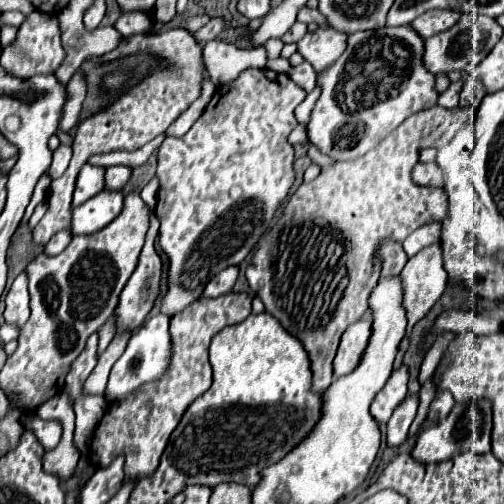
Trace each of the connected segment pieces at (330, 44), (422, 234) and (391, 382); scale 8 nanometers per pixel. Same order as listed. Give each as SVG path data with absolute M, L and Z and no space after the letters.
M317 28L315 32L307 32L299 42L297 50L303 54L307 62L313 64L317 72L333 64L345 50L345 40L347 34L333 30L333 28Z
M433 222L433 224L425 224L421 228L417 228L411 236L407 236L407 240L403 242L403 250L407 252L407 256L415 256L419 250L423 250L425 246L437 244L439 236L441 236L441 222Z
M401 366L399 370L395 370L389 376L387 384L375 396L375 400L371 404L371 416L379 422L381 428L385 428L385 424L391 418L395 406L407 396L407 380L409 380L407 368Z

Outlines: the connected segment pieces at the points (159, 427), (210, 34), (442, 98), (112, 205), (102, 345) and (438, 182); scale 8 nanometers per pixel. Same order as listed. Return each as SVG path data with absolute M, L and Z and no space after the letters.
M229 292L219 298L199 298L183 312L175 314L169 326L169 332L173 336L173 358L167 374L159 382L147 384L139 392L109 406L95 430L91 460L101 468L107 468L115 456L123 454L125 482L139 482L151 476L159 466L159 458L167 446L167 440L179 424L187 406L211 386L211 364L207 356L209 340L225 326L237 324L249 314L251 296L245 292Z
M221 17L212 18L206 25L193 34L199 44L215 39L225 29L225 21Z
M463 80L451 82L449 88L447 88L443 94L439 94L439 106L445 106L445 108L449 108L449 110L451 110L451 108L457 108L461 88L463 88Z
M103 190L99 196L83 202L73 210L73 220L71 220L71 232L77 234L93 234L105 228L115 216L119 216L123 208L123 194L121 192L111 192Z
M109 320L109 322L99 330L99 348L97 348L97 356L99 356L99 354L103 354L103 352L105 352L105 348L109 346L109 342L113 340L113 332L115 332L115 330L113 330L111 320Z
M417 164L413 168L413 180L421 186L443 186L443 172L437 164Z

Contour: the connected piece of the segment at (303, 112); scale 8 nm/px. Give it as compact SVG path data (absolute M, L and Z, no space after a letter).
M315 88L311 94L307 94L307 98L295 108L295 116L297 116L297 120L299 122L303 122L303 124L307 124L309 122L309 114L311 114L311 108L315 106L315 102L317 102L317 98L319 98L319 94L321 94L321 90L319 88Z

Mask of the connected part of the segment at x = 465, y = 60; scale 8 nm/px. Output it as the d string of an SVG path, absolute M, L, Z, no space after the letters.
M461 14L459 24L455 28L449 28L447 32L439 32L439 36L431 36L431 40L425 40L425 66L433 72L451 72L451 70L463 70L467 64L479 64L491 48L497 44L499 36L503 34L503 28L489 16L483 14Z

